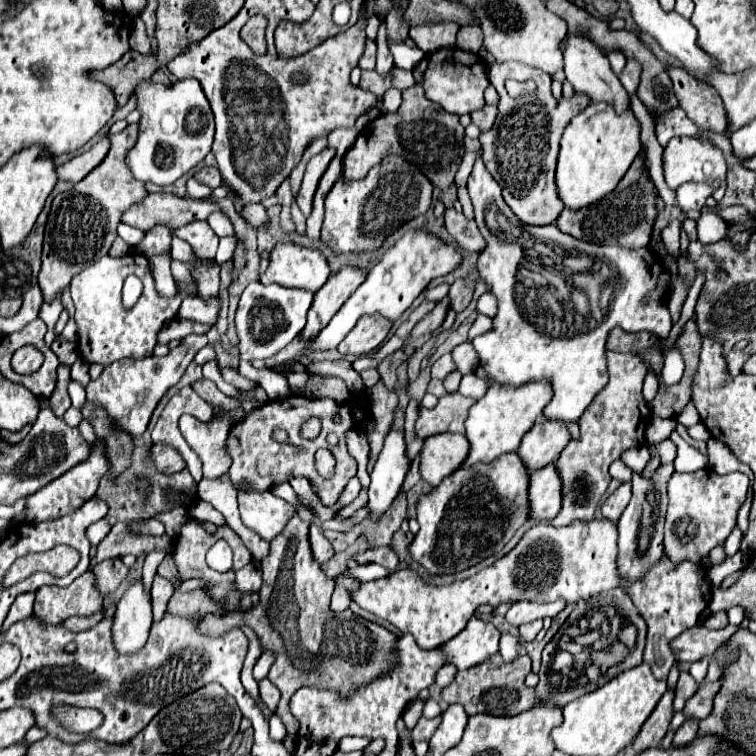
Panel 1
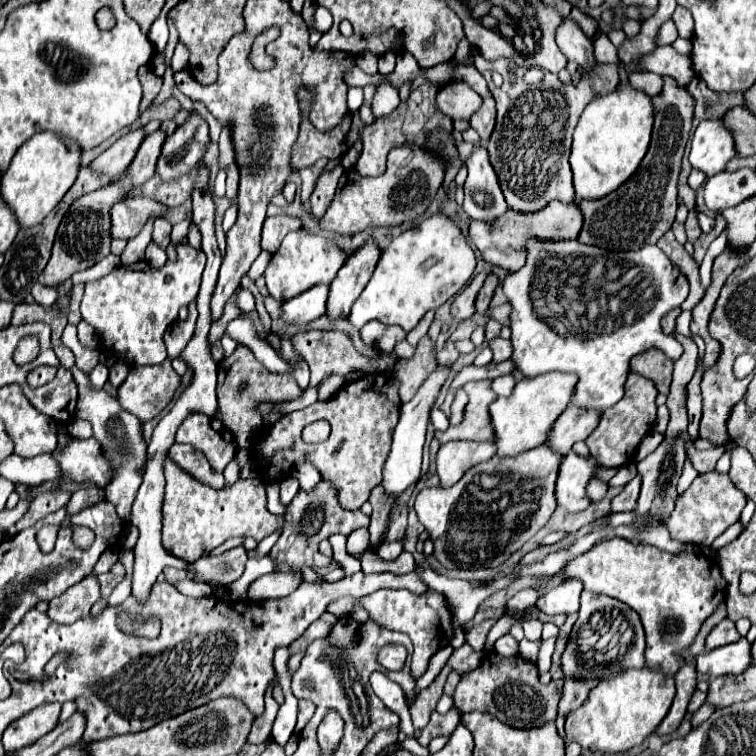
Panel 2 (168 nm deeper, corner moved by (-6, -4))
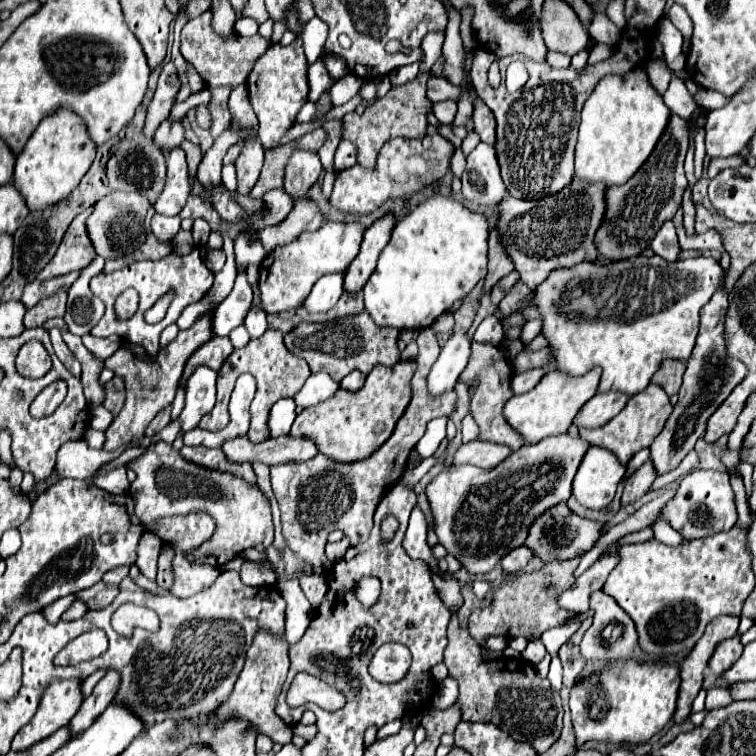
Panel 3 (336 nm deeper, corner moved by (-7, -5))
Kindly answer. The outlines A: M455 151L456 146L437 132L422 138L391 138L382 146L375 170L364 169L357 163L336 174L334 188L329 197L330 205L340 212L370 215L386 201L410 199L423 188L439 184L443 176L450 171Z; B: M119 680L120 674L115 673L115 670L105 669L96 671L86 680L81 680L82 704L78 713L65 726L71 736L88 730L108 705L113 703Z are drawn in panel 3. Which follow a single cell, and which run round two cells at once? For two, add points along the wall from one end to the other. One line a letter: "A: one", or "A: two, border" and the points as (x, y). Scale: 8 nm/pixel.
A: one
B: two, border (107, 671), (95, 684), (91, 692), (83, 699)

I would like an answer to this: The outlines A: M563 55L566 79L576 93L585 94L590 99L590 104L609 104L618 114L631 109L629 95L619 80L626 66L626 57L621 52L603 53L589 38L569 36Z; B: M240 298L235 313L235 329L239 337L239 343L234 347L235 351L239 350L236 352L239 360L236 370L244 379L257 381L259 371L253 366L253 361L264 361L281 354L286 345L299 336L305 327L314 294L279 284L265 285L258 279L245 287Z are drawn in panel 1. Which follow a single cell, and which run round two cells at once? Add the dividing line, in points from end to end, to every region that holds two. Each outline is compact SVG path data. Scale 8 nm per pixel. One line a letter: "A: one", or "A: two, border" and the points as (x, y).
A: two, border (606, 53), (606, 59), (610, 68), (618, 76)
B: one

